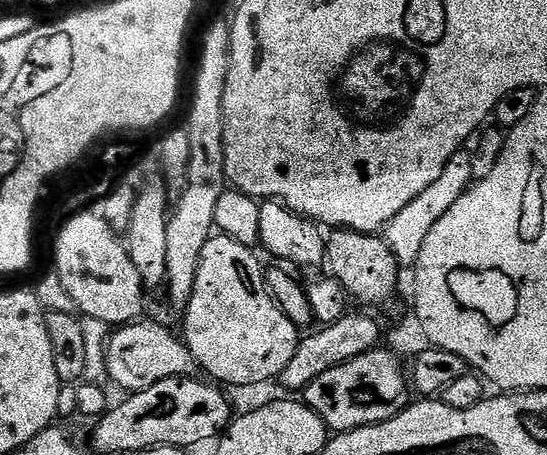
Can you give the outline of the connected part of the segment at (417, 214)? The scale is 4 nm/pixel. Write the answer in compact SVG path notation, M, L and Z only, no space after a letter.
M458 151L447 163L443 175L439 175L439 179L431 183L431 187L427 187L423 195L419 195L419 199L411 199L411 203L407 203L407 207L403 207L403 211L385 226L383 230L385 242L391 247L391 251L402 266L416 266L419 251L423 251L423 239L427 239L431 227L435 227L435 223L439 223L439 219L443 219L443 215L451 211L451 206L469 190L470 185L474 184L473 153L465 152Z

